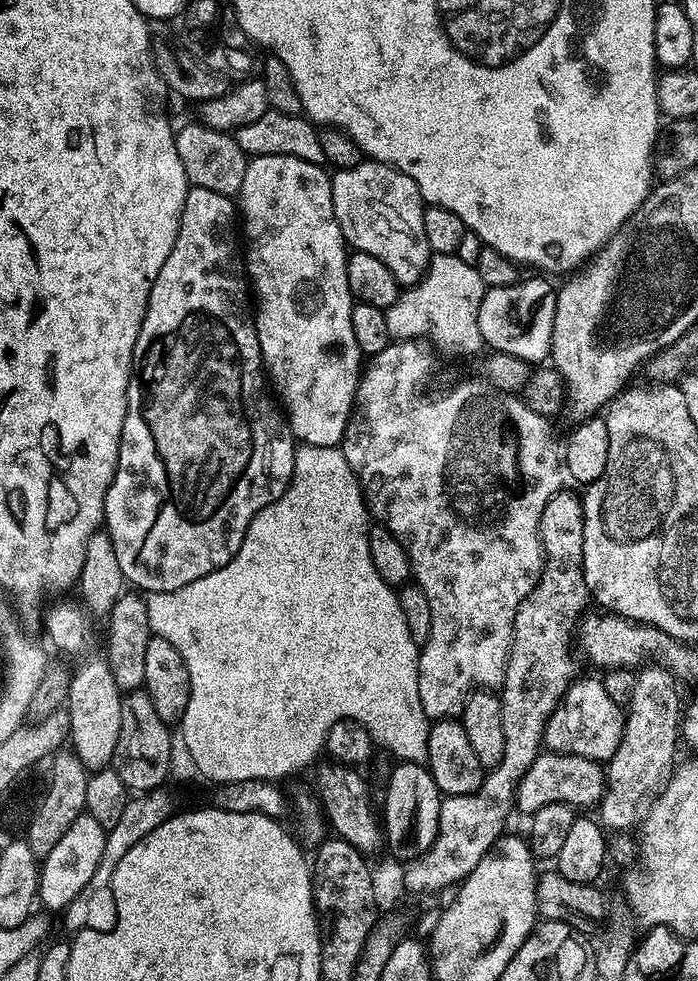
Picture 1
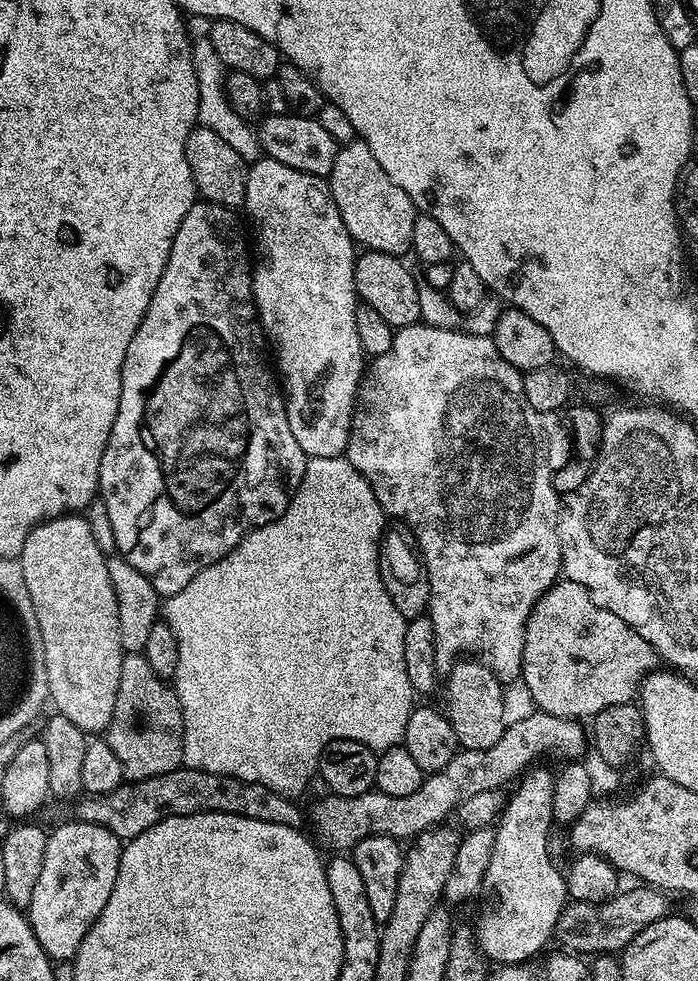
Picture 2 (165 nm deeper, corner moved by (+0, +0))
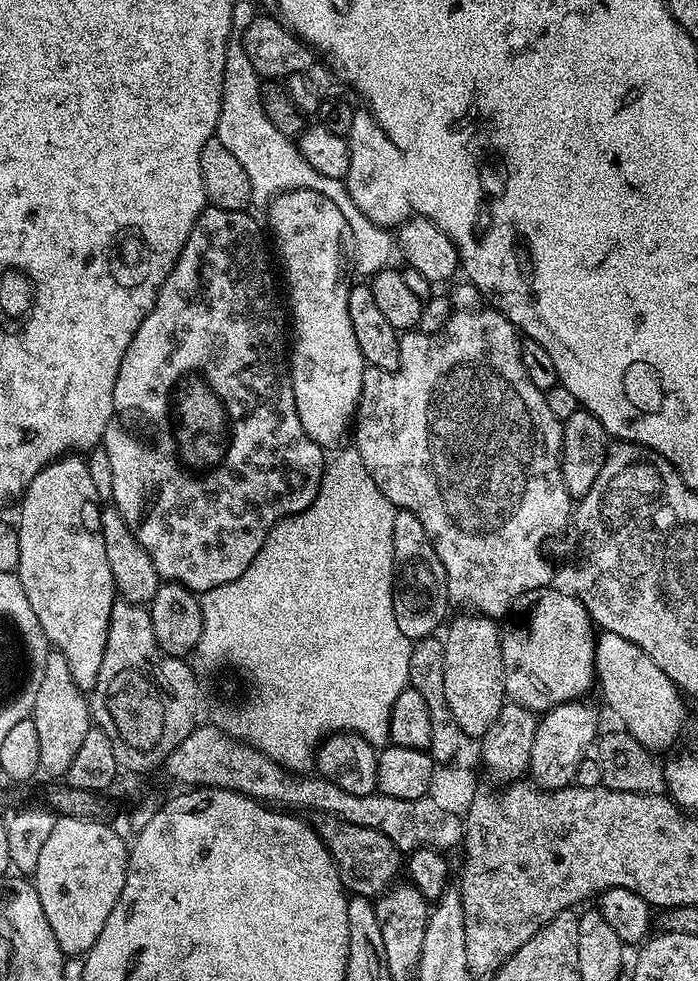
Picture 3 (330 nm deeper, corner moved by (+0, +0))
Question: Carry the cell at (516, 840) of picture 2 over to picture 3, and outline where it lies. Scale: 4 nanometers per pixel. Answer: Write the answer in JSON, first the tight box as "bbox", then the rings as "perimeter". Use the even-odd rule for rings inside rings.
{"bbox":[528,700,599,790],"perimeter":[[[578,700],[559,704],[539,717],[534,734],[534,747],[530,749],[528,763],[528,772],[536,787],[545,790],[567,788],[575,781],[578,766],[582,766],[582,762],[597,743],[596,723],[599,720],[599,714],[588,702]]]}

